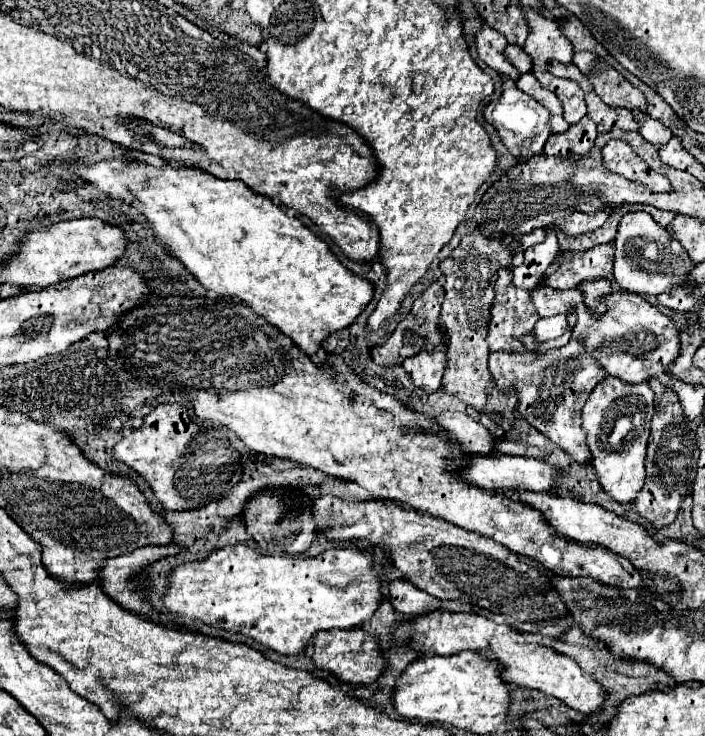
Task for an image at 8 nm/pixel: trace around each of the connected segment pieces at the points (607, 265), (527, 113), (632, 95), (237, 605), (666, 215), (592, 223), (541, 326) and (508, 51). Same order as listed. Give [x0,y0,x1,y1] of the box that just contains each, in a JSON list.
[[547,244,613,288],[483,76,551,158],[573,52,647,108],[163,544,403,654],[645,206,675,228],[559,206,611,236],[533,316,567,342],[505,44,531,74]]

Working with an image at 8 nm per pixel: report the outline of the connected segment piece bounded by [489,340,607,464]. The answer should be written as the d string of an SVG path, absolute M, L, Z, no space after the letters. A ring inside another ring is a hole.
M571 340L567 346L549 350L543 356L535 356L529 352L495 352L489 356L489 372L493 374L499 390L517 396L517 410L531 426L535 426L561 450L571 454L577 464L591 464L593 458L585 442L581 411L595 384L601 382L607 374L605 370L601 370L597 360L593 360L585 352L585 346L581 342Z

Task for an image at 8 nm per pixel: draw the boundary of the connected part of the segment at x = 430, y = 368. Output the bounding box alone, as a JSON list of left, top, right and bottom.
[403,346,447,394]

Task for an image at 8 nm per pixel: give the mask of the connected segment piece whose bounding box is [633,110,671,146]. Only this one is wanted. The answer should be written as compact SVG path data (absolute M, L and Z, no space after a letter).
M633 110L633 118L639 122L639 134L651 144L663 146L671 138L671 130L663 122L657 122L657 118L649 116L647 112Z

